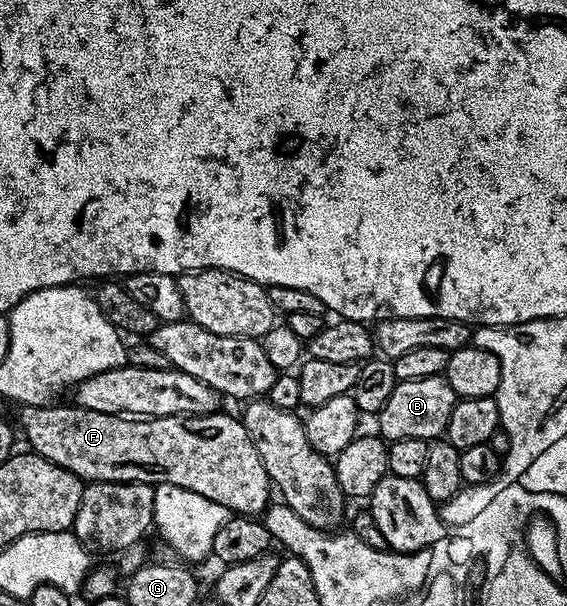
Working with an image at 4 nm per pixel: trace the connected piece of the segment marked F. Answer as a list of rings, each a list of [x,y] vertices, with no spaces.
[[[75,404],[42,407],[19,407],[18,420],[33,451],[55,465],[70,470],[87,483],[116,481],[123,484],[169,484],[194,490],[210,502],[218,502],[228,508],[229,513],[252,518],[269,507],[268,495],[274,492],[274,485],[266,474],[266,468],[258,456],[243,421],[223,412],[209,413],[207,416],[159,416],[133,418],[125,415],[102,414],[100,411],[86,411]]]

